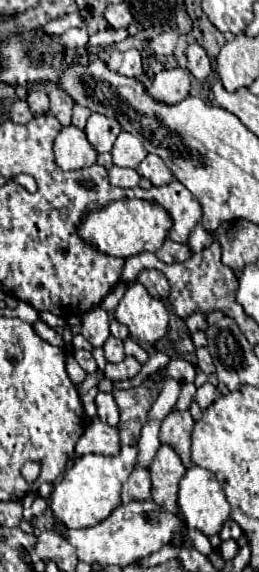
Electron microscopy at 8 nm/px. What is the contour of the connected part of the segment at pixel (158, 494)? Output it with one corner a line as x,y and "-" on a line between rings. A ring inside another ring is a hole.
161,445
155,455
155,461
149,467
153,483
151,491
153,501
157,501
157,505
161,505
163,509
169,509
169,513
181,515
177,507
177,485
185,471
187,469
183,467
177,453
169,445

